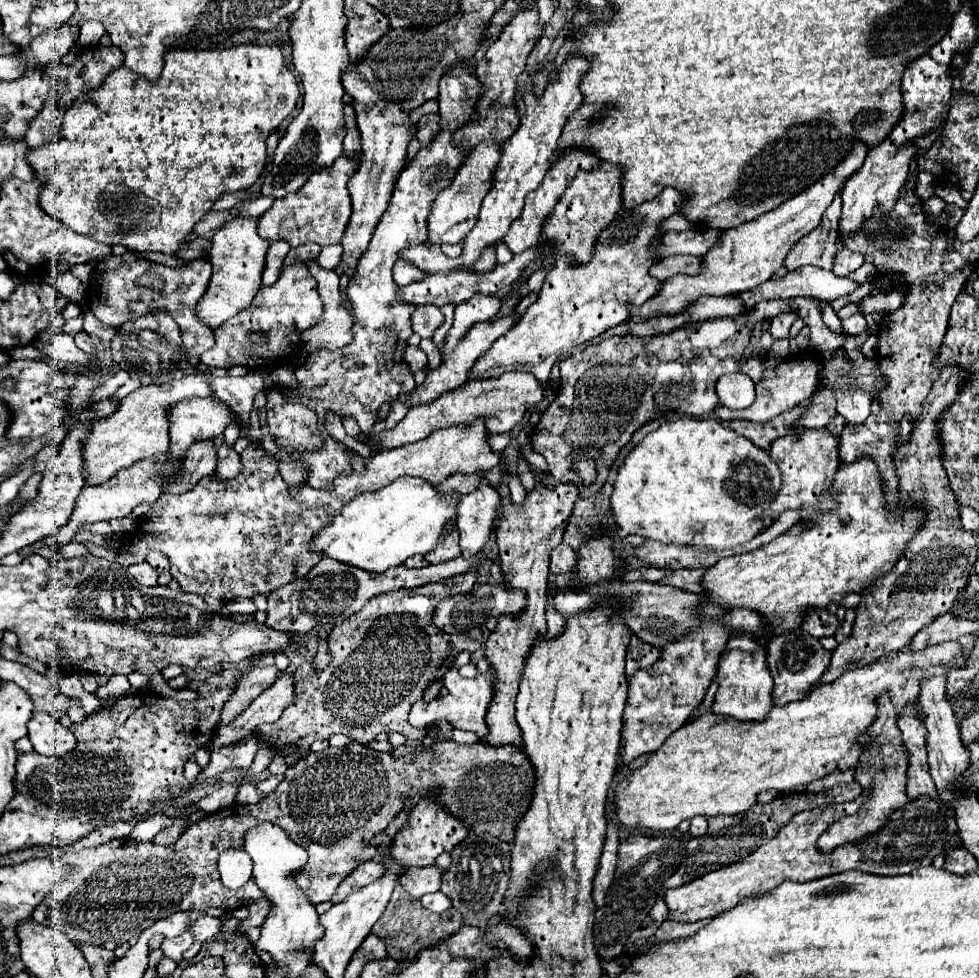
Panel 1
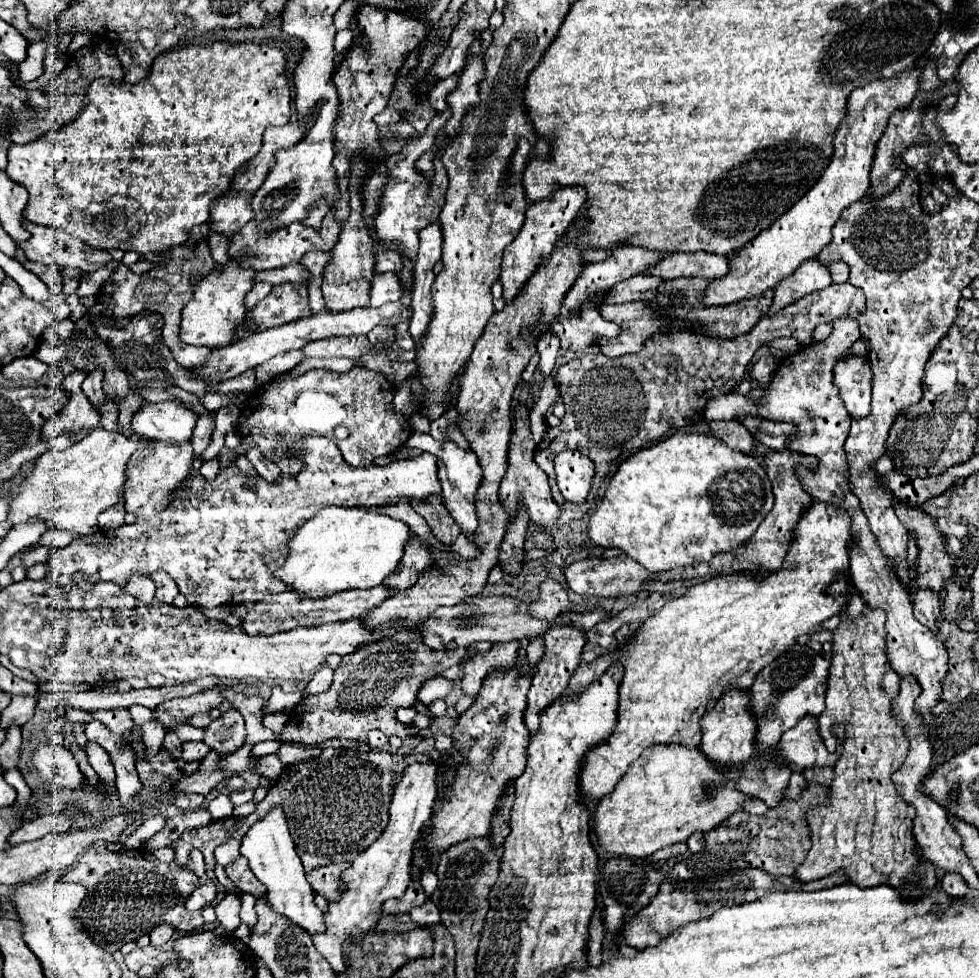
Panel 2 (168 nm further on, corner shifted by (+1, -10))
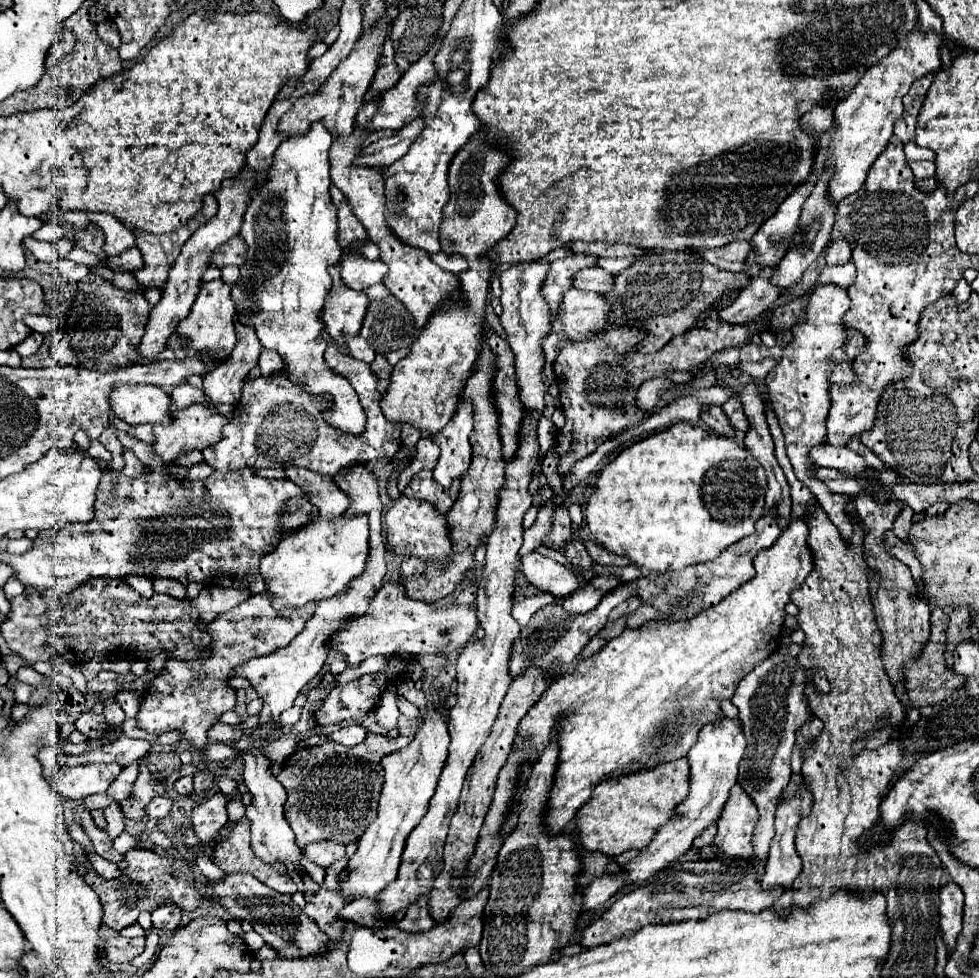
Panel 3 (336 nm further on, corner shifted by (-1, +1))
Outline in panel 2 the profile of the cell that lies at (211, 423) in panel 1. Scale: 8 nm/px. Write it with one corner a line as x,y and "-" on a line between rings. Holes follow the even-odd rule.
147,402
133,416
133,430
145,438
181,446
191,440
199,414
177,402

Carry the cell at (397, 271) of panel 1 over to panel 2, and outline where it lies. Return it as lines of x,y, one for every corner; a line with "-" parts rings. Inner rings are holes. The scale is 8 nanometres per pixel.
383,272
373,278
371,284
371,306
383,306
385,302
395,302
403,296
405,286
397,272

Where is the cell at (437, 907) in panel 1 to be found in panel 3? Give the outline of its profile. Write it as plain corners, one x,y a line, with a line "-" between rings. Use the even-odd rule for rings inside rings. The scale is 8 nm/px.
411,907
407,911
407,915
397,923
397,927
405,933
421,933
421,931
429,931
435,925
435,921
431,919
427,907

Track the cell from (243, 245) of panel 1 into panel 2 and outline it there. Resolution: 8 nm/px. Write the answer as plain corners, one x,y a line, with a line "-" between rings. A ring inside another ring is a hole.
227,262
223,268
215,268
209,276
205,276
201,280
201,286
195,290
193,300
183,308
181,316
181,340
193,346
227,346
231,342
233,330
241,324
243,316
245,316
245,296
247,292
253,288
255,284
255,270
247,270
245,266
239,266
239,262

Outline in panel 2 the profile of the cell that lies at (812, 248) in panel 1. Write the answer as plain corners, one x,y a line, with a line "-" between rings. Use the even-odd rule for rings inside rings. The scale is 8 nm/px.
819,258
801,262
801,266
791,276
787,276
783,282
775,286
771,314
829,284
831,284
831,272
823,262
819,262

